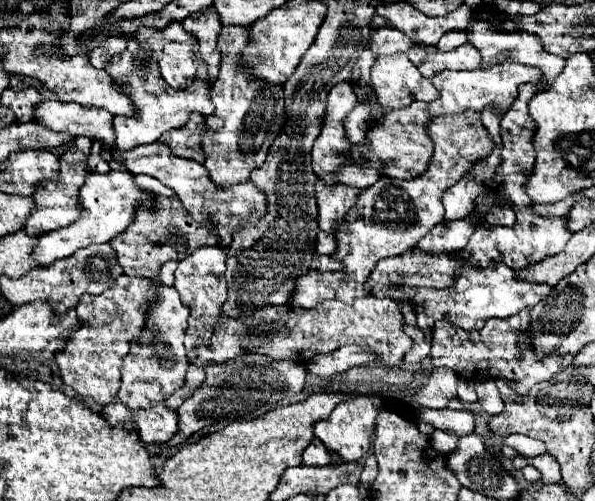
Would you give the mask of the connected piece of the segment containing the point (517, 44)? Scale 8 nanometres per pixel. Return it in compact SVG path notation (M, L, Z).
M471 22L469 42L479 46L483 60L495 60L507 54L507 60L515 60L519 64L531 64L543 70L543 78L551 84L563 70L565 60L543 50L539 38L533 38L527 32L485 32L485 22Z

